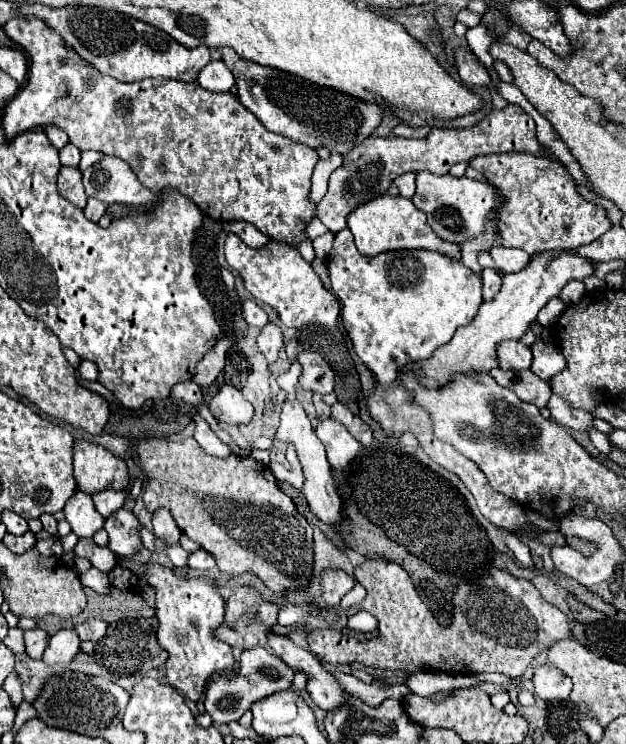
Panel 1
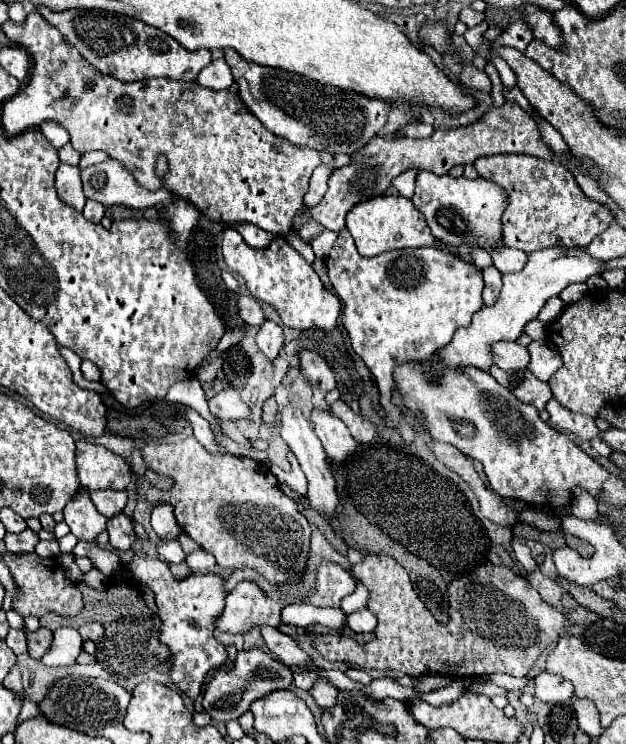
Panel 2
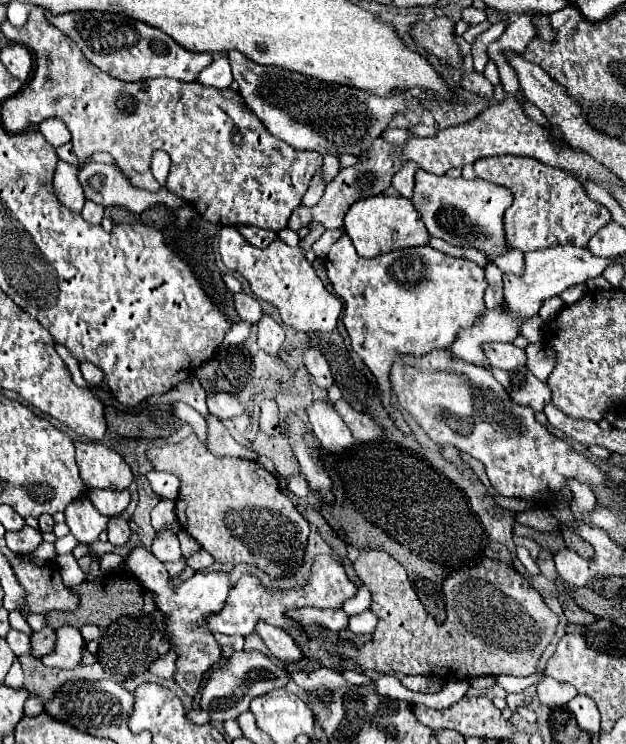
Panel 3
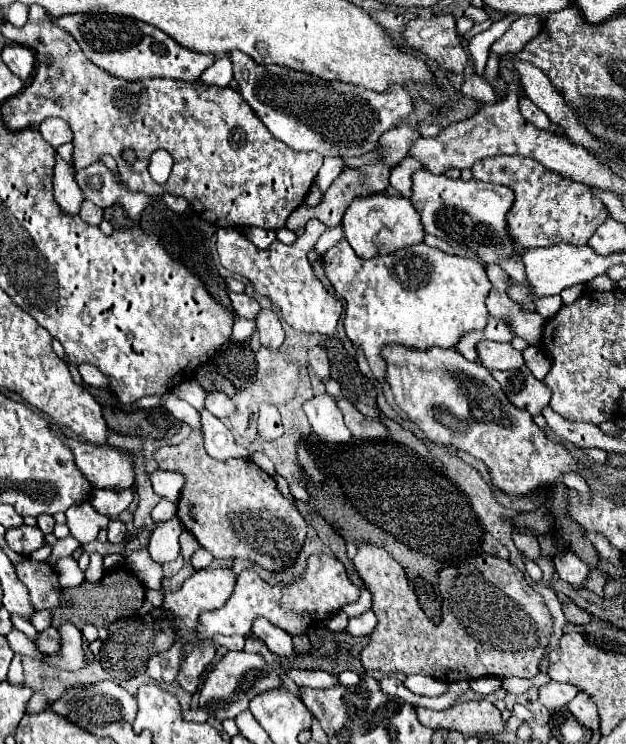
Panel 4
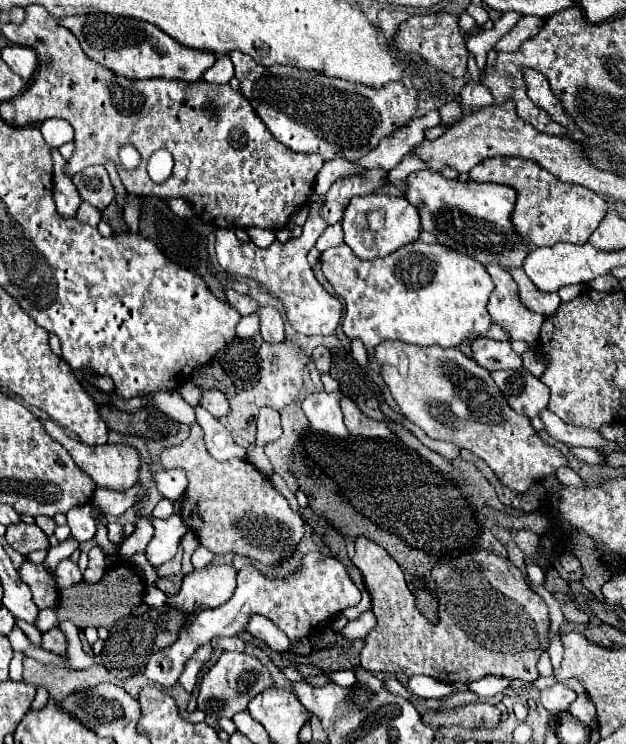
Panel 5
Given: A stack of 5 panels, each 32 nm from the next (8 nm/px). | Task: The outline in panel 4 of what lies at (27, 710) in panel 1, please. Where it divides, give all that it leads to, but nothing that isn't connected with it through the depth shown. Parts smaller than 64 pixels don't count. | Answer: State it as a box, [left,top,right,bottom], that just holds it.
[28,692,48,712]

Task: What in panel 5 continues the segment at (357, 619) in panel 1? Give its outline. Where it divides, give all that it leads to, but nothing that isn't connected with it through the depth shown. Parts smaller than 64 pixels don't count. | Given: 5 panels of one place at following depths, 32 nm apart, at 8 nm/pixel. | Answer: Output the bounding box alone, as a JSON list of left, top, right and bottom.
[336,609,376,642]

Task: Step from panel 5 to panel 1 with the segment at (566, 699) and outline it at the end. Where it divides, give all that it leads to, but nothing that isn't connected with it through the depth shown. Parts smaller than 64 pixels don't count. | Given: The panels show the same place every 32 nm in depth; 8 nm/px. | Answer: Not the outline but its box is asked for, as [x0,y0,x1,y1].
[532,664,572,702]

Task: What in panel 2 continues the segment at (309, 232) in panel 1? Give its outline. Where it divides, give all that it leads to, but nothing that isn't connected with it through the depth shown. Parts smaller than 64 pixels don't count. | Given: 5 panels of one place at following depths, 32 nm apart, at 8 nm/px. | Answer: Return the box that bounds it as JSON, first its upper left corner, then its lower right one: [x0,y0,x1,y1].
[298,220,324,240]

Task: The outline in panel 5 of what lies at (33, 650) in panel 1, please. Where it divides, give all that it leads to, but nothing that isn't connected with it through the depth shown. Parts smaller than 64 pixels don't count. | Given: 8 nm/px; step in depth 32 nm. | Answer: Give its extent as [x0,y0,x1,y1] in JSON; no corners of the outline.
[42,628,68,654]

